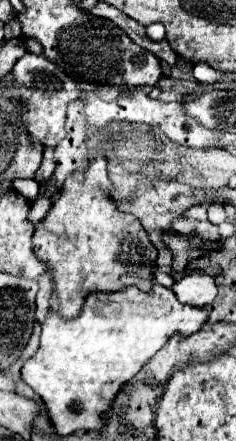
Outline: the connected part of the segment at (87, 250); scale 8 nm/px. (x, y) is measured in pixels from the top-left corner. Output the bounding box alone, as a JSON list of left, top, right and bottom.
[33,152,157,318]

